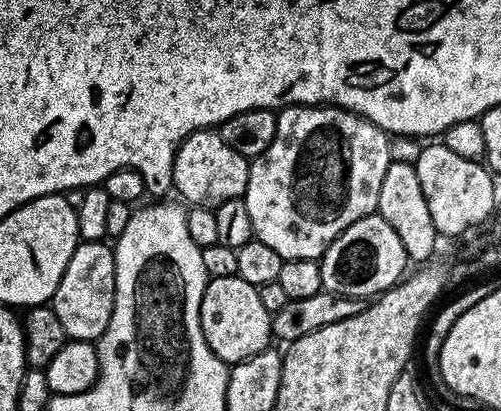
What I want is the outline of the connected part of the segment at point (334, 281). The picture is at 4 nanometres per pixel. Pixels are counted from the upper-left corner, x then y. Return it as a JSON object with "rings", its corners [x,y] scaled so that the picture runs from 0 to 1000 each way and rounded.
{"rings":[[[741,523],[717,530],[693,560],[685,560],[665,582],[639,635],[645,667],[643,703],[651,710],[675,710],[679,720],[745,725],[786,698],[810,669],[812,625],[796,569],[772,550],[762,526]]]}

